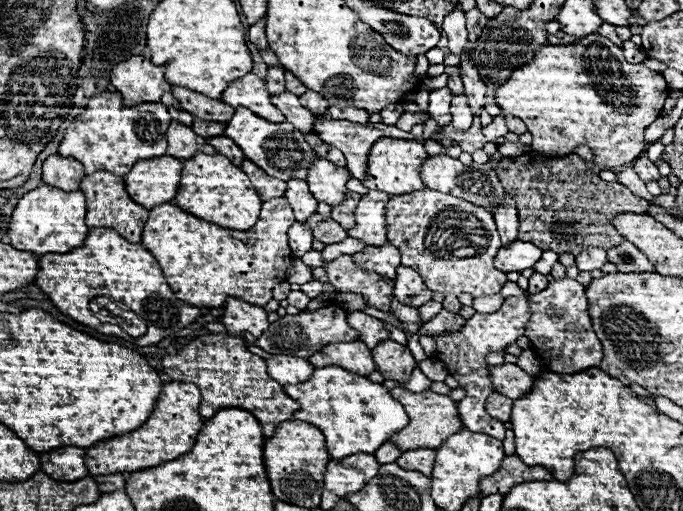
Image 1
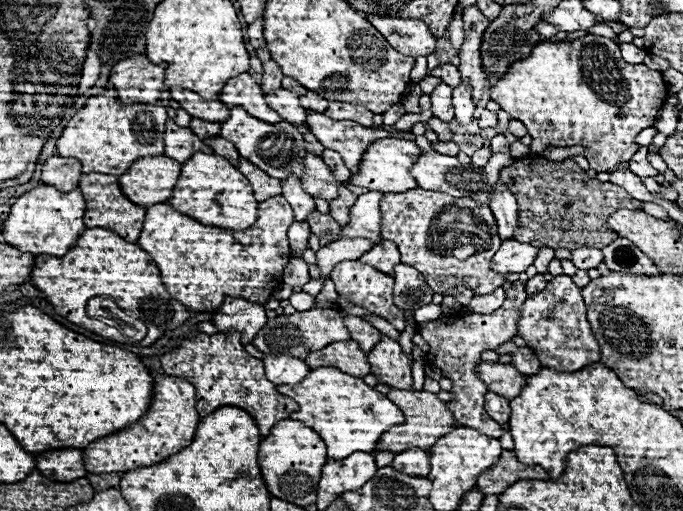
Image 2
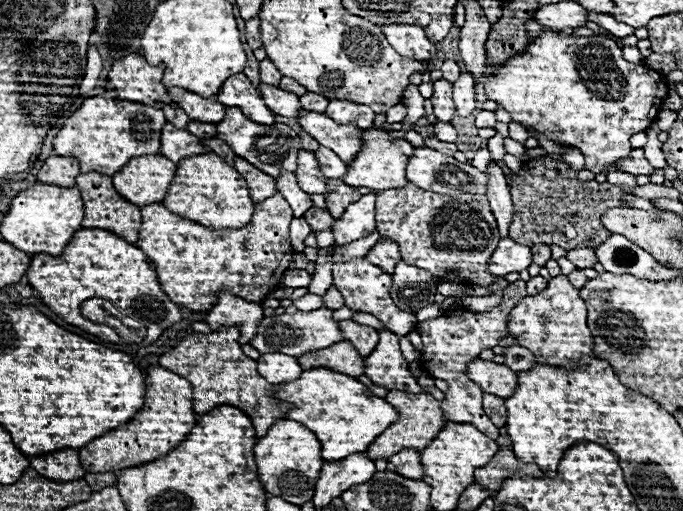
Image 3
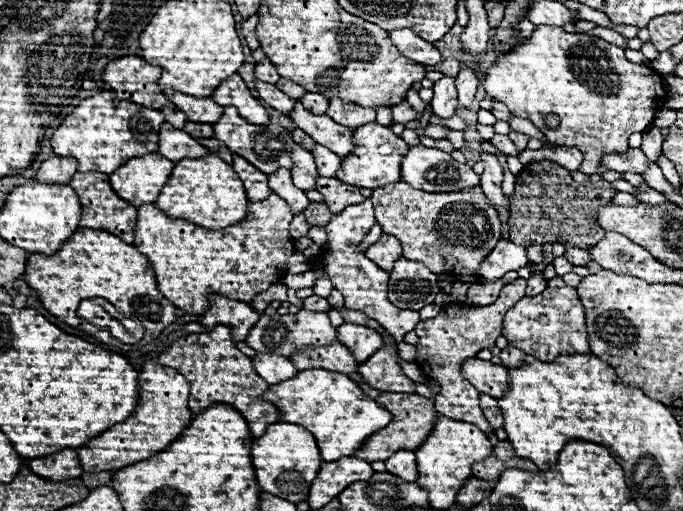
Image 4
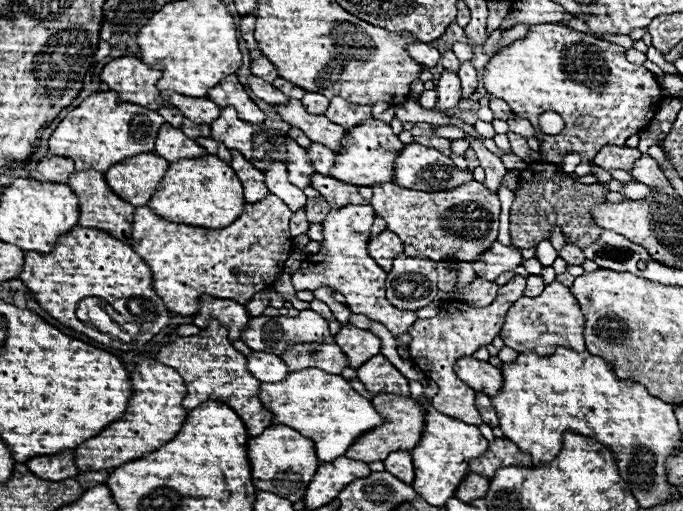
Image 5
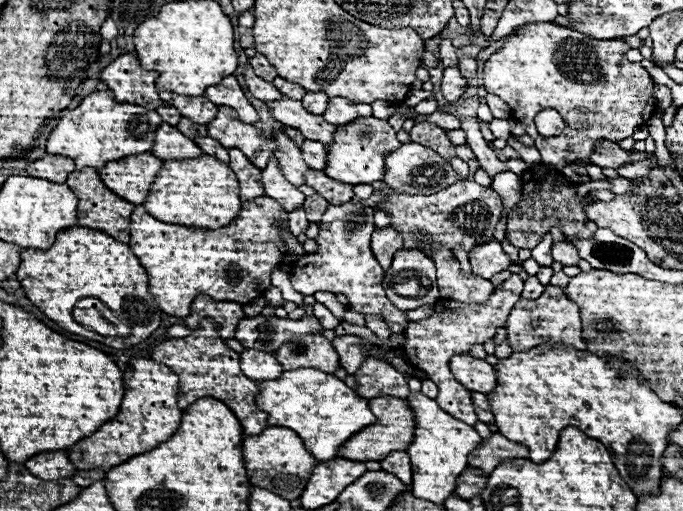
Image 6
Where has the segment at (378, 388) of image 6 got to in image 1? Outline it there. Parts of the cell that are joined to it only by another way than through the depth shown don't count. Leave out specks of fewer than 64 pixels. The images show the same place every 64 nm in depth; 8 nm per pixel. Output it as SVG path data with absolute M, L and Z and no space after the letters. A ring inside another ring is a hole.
M382 340L372 348L372 356L376 358L376 370L386 380L406 382L416 368L416 360L408 346L398 344L394 340Z

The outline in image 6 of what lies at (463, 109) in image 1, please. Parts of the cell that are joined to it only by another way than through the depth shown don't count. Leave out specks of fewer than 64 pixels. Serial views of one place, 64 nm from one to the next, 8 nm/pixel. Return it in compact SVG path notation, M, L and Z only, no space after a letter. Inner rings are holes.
M462 58L460 64L458 64L458 68L460 68L462 76L464 76L466 80L470 80L470 78L474 78L474 74L476 74L476 60L474 60L474 58Z

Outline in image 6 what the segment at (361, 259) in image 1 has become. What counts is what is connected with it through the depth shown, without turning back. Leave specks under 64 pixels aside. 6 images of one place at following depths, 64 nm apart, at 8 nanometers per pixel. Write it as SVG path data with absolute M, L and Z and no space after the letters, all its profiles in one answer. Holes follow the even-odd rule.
M390 226L376 230L372 234L372 252L384 270L390 268L392 258L402 248L402 244L404 242L402 242L400 234L396 234L396 230L390 230Z

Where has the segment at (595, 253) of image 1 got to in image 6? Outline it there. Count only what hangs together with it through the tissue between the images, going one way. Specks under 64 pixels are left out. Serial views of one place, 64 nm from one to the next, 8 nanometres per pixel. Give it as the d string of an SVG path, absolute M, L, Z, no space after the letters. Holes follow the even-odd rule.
M566 242L554 244L552 246L552 256L554 256L556 262L562 262L564 266L570 266L570 264L578 264L580 262L578 250L572 244L566 244Z

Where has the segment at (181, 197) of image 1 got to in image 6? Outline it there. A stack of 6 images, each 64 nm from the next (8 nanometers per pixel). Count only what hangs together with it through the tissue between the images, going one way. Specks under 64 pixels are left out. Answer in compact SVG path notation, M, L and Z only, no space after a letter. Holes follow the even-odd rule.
M202 154L190 160L164 162L142 206L148 214L168 224L182 224L194 228L222 228L236 218L236 214L242 208L242 200L236 174L230 170L230 166L212 156Z

